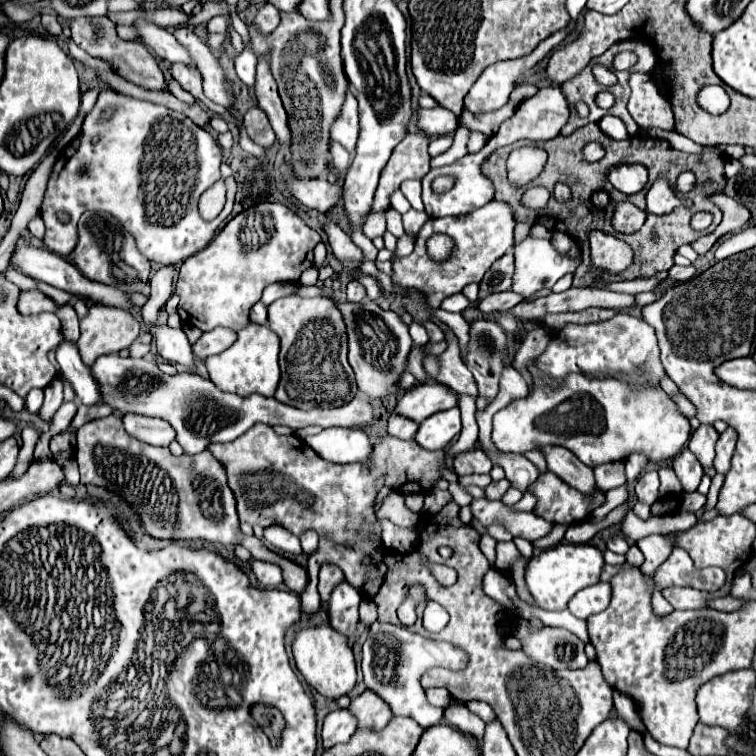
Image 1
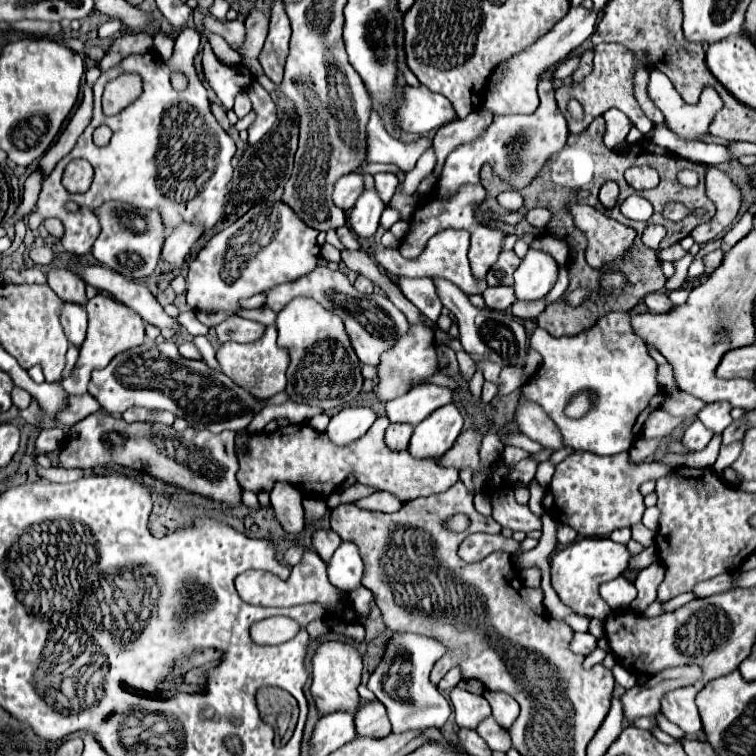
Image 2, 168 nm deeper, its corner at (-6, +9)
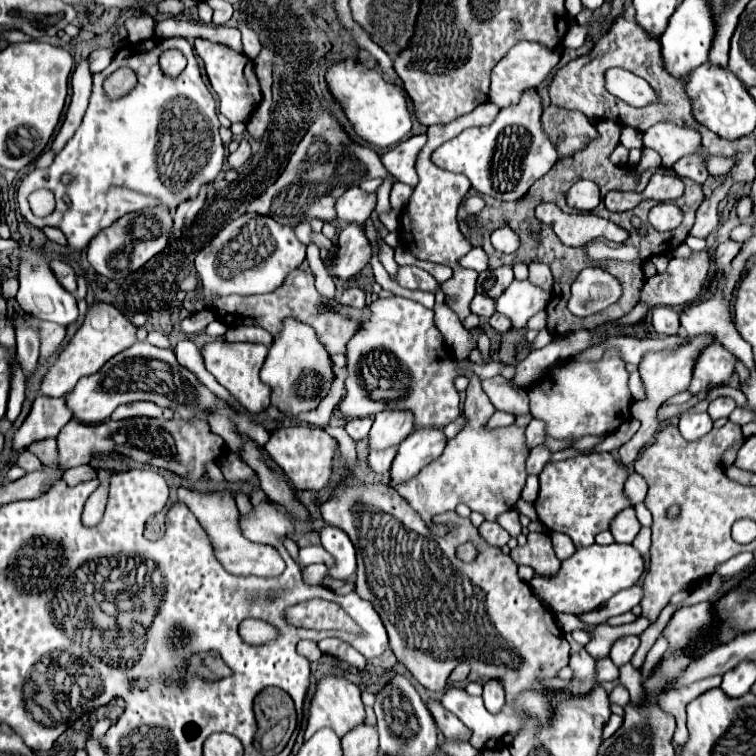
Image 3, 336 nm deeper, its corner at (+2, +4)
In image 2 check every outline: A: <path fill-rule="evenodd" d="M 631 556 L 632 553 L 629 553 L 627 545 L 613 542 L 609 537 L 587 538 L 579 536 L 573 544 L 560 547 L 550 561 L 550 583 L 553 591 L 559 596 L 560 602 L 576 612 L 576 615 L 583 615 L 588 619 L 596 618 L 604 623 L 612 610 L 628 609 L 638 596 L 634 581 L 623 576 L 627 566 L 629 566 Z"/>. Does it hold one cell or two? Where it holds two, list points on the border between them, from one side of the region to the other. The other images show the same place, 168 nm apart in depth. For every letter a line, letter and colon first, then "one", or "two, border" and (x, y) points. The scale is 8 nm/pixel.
A: two, border (622, 575), (605, 582), (599, 588), (599, 594), (612, 609)

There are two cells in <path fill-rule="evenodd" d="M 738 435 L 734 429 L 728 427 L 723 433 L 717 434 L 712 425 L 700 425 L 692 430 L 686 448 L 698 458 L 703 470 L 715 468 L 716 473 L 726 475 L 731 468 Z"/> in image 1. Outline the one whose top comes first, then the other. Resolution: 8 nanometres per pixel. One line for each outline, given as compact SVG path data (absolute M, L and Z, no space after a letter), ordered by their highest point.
M700 425L697 430L692 430L692 435L689 438L686 448L689 448L691 453L698 458L703 470L709 469L713 465L716 454L716 441L719 434L712 425Z
M728 427L723 433L719 434L716 441L716 454L713 461L713 467L716 473L726 475L731 468L731 459L733 458L738 435L734 429Z

